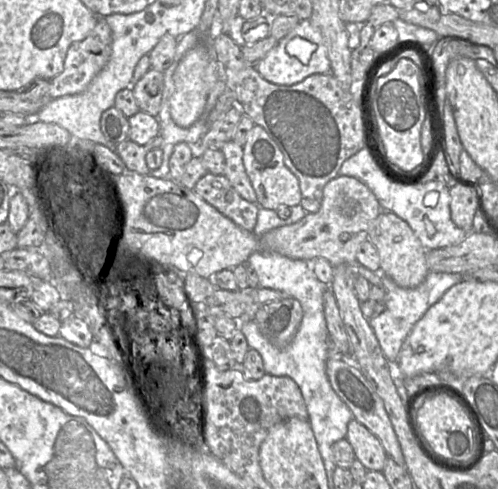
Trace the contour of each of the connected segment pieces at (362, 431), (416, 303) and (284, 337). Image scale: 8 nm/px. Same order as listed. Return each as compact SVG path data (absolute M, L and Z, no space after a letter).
M353 418L348 423L345 438L350 443L355 458L367 471L382 472L386 461L386 452L374 434Z
M429 272L419 286L407 289L399 287L391 278L382 274L381 288L385 290L383 298L385 309L378 316L369 319L369 323L385 357L390 362L397 362L402 344L415 323L439 301L447 290L461 281L463 281L463 275L459 273Z
M287 297L261 305L254 321L264 337L273 345L282 348L292 341L302 318L303 309L300 302Z

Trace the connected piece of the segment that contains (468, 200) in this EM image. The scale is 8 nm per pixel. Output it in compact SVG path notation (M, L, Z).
M456 184L449 188L450 217L459 228L471 232L473 218L478 210L478 200L475 192L466 186Z

